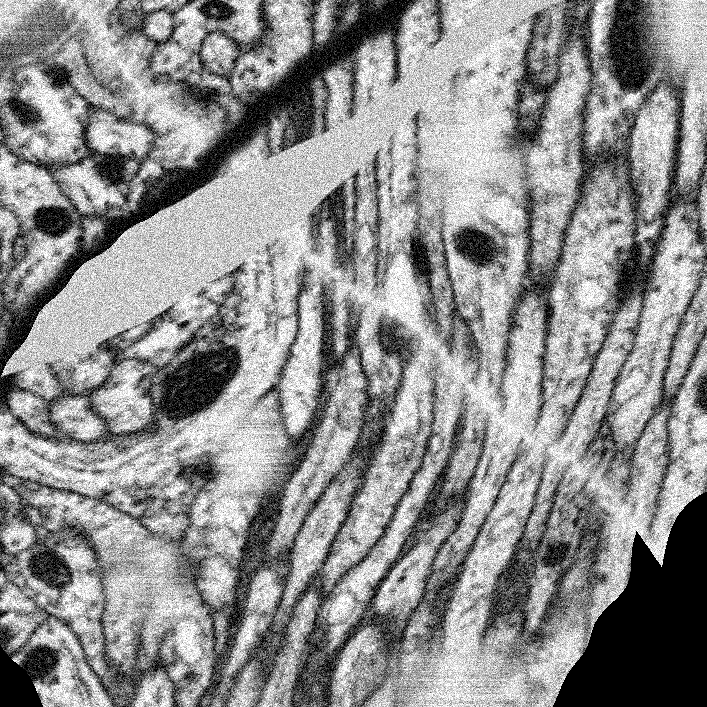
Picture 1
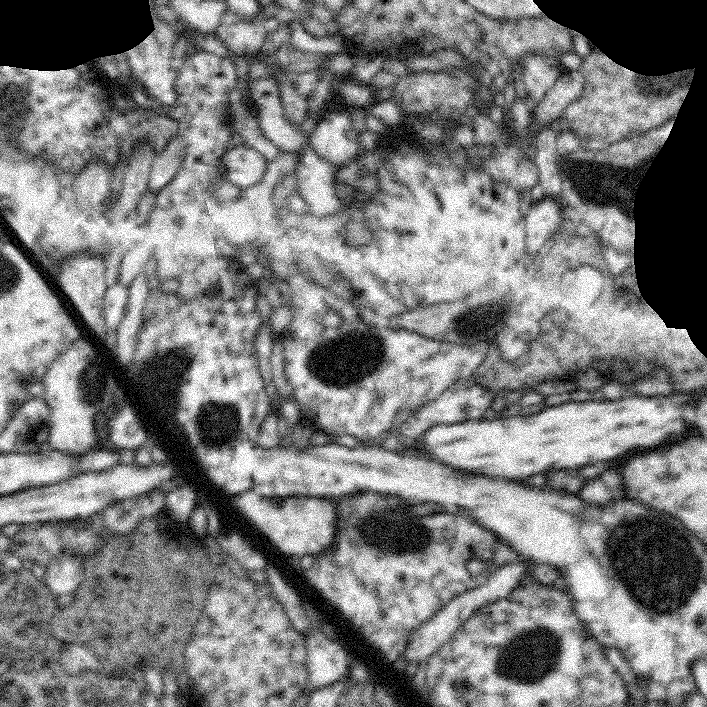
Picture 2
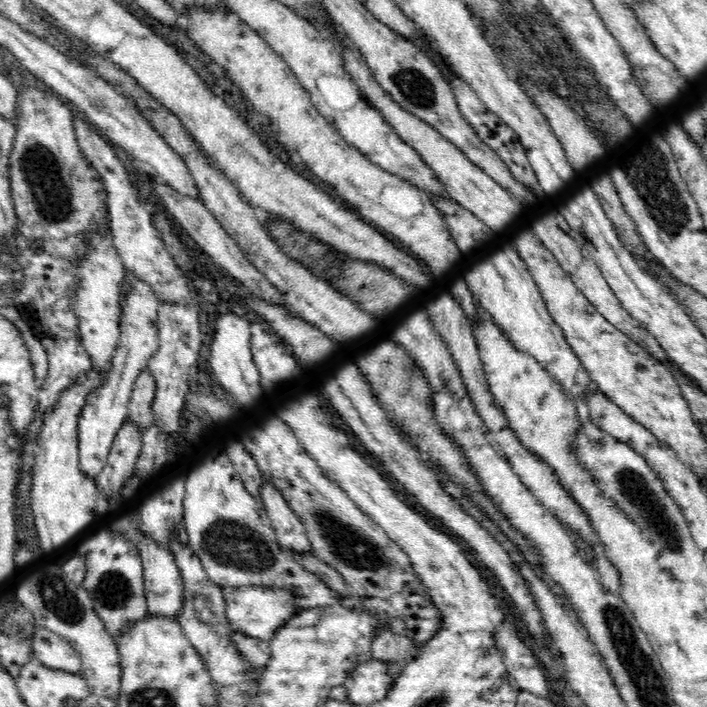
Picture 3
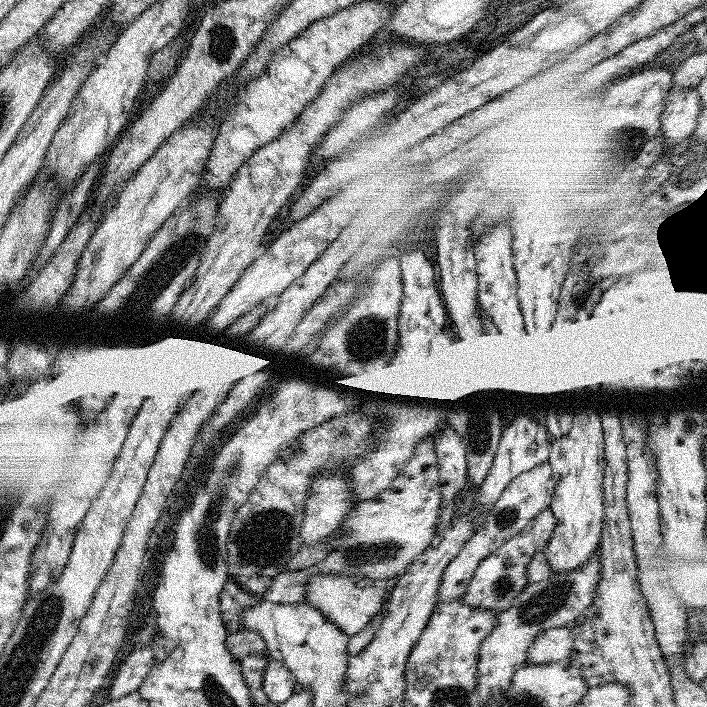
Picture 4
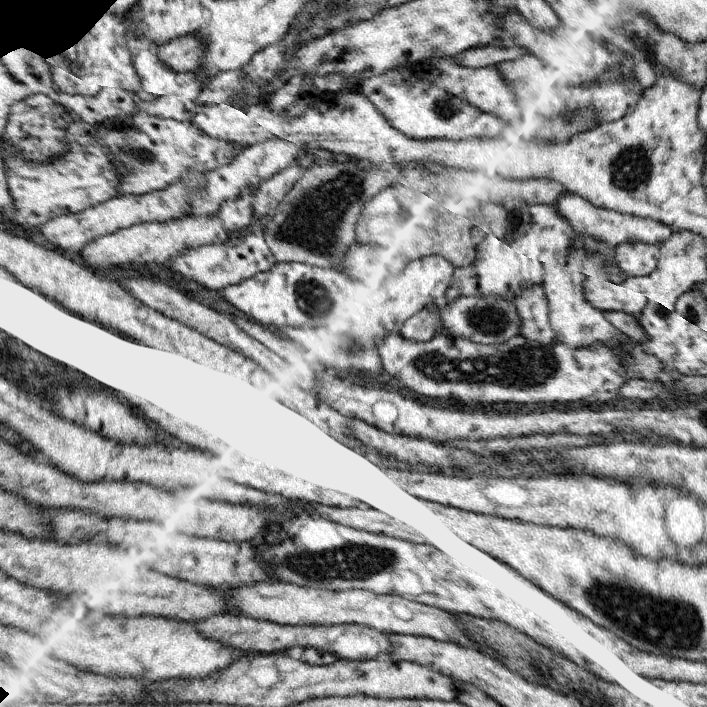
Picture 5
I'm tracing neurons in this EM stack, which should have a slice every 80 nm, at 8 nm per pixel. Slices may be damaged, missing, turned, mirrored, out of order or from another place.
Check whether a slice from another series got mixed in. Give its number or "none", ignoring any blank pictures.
2

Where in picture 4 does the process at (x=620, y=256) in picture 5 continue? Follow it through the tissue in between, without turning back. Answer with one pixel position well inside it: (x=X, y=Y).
(x=278, y=685)

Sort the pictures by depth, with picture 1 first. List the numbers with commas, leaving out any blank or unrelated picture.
1, 3, 4, 5

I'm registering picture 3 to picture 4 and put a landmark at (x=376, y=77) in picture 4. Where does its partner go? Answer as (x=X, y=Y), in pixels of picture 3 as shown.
(x=247, y=69)

